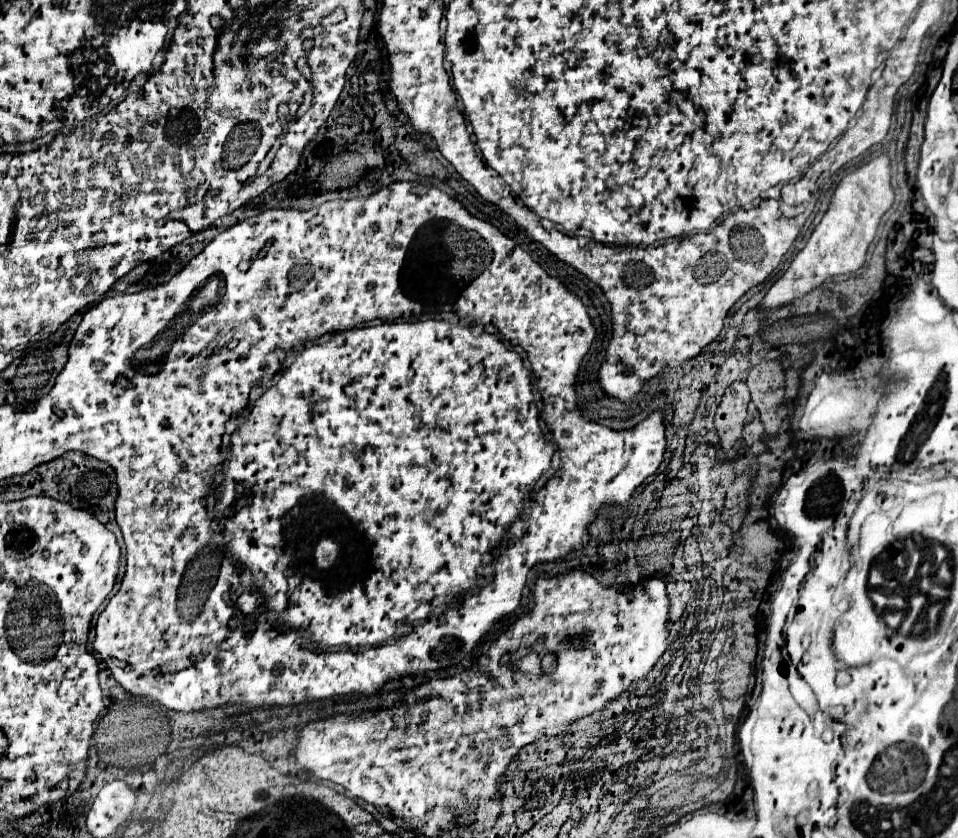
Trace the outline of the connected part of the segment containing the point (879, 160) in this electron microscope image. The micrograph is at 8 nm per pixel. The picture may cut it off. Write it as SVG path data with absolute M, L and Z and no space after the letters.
M877 156L869 164L847 174L839 182L831 198L829 210L813 230L807 246L795 256L789 270L769 288L767 296L761 302L761 308L763 310L779 308L783 304L789 304L793 298L805 296L831 276L851 274L859 270L865 262L865 254L877 232L879 220L891 208L891 204L893 204L893 188L889 182L887 156Z

